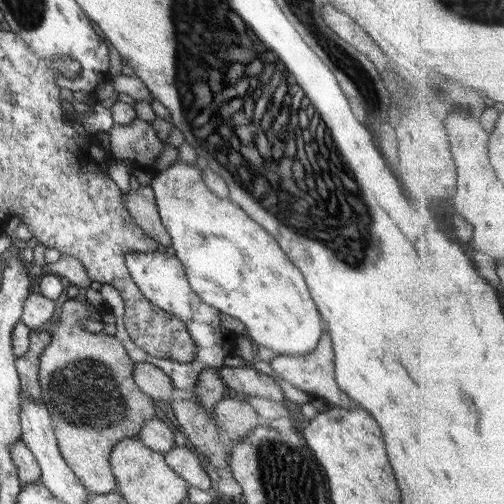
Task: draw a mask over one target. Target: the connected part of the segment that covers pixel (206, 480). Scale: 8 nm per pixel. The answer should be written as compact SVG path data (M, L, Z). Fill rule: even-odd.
M177 447L165 455L167 465L172 467L190 486L212 493L212 480L196 453L188 447Z

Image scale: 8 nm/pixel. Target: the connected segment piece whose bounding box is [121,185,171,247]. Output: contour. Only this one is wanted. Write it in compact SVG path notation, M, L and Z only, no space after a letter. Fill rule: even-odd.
M150 185L140 186L138 190L130 190L124 193L123 205L132 217L132 220L158 244L168 246L171 244L171 236L164 228L156 208L153 190Z

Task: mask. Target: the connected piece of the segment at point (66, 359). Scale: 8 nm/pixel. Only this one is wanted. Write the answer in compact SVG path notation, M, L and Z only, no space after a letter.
M69 299L62 305L60 322L51 326L51 341L40 357L38 378L44 405L52 418L55 438L64 460L91 495L115 493L117 480L112 472L112 449L122 439L138 438L148 420L155 418L154 402L143 394L134 380L135 363L130 359L122 343L105 333L92 333L84 329L82 322L90 316L89 305Z

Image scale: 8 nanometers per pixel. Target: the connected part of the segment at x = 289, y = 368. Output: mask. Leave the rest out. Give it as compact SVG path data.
M324 327L323 333L317 342L316 350L312 350L310 354L304 354L304 356L286 356L286 354L279 354L269 363L272 370L278 374L278 377L284 379L307 395L312 394L312 396L324 398L324 400L330 402L331 406L346 409L357 408L356 402L342 392L336 383L334 358L331 336Z

